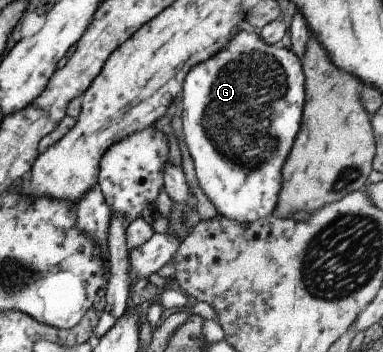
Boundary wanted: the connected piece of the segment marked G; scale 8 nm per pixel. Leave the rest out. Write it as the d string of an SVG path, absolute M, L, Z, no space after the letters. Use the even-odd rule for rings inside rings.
M237 30L229 43L223 49L220 49L220 52L215 53L214 56L209 57L204 62L193 66L186 73L182 81L181 92L178 96L178 98L182 98L182 100L180 99L180 102L182 102L182 113L180 116L182 134L184 134L189 156L192 159L197 185L207 195L217 214L221 214L239 223L251 223L272 214L280 190L280 168L282 168L282 162L284 162L290 146L292 146L292 140L294 140L294 136L298 132L300 118L302 118L302 104L304 104L304 86L302 84L304 84L304 78L302 78L300 62L292 54L292 51L284 47L281 49L275 48L274 45L266 44L258 35L249 34L242 30ZM278 100L282 100L282 108L276 106Z

